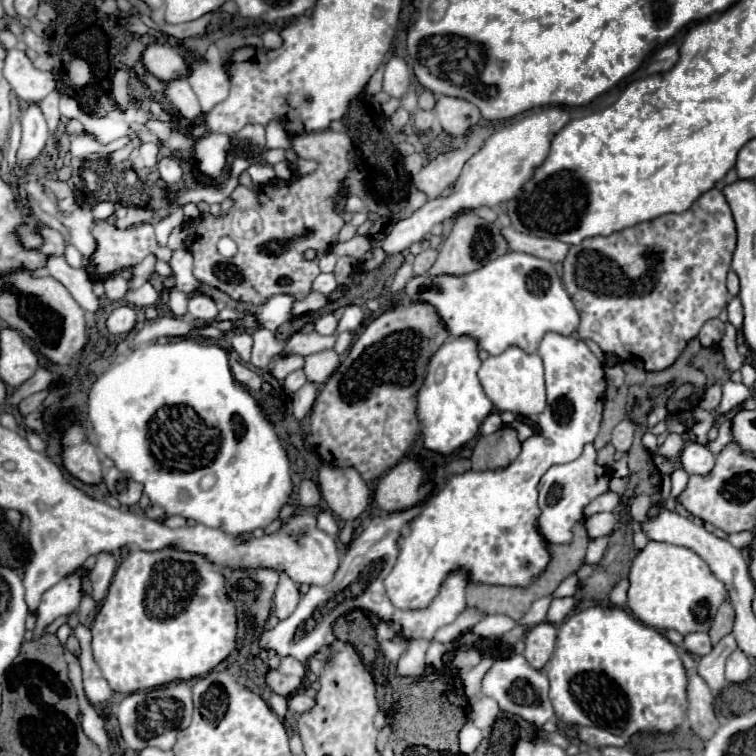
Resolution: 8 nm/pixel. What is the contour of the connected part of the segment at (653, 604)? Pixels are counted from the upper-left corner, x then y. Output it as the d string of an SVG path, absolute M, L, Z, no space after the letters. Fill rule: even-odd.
M647 542L631 564L629 582L627 607L631 614L647 626L659 630L673 628L683 636L693 632L709 632L721 602L727 598L723 582L715 578L701 556L689 548L667 542Z

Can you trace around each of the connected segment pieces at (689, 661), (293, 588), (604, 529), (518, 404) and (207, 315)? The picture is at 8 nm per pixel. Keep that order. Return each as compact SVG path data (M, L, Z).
M683 652L681 660L687 670L687 702L689 702L687 724L695 730L695 734L701 740L709 740L713 736L713 732L719 728L719 722L713 712L713 694L711 694L707 682L703 682L703 678L699 678L695 658L691 654Z
M281 574L281 578L279 578L273 604L275 604L275 612L273 612L273 614L275 614L279 620L289 618L289 616L293 614L295 606L299 604L297 584L295 584L293 580L289 580L285 574Z
M597 512L589 518L585 518L585 528L587 528L587 534L591 539L607 536L611 532L611 514Z
M509 346L499 356L489 356L483 360L479 370L479 382L497 410L509 410L515 414L531 416L545 408L545 380L543 380L543 360L539 354L527 354L519 346Z
M189 294L189 316L199 320L211 320L219 314L215 302L205 294Z

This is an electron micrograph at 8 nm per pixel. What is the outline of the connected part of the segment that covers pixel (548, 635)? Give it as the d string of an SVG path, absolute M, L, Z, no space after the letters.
M549 622L537 624L535 628L529 630L525 636L525 658L527 662L541 670L553 656L555 650L555 640L557 640L557 628Z

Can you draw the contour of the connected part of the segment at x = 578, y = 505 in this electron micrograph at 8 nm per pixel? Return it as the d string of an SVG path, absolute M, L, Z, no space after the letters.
M587 444L577 460L569 464L551 466L539 482L539 532L545 536L545 540L551 544L571 544L573 526L583 520L585 506L589 506L601 494L609 492L611 476L611 468L597 464L597 452L593 444Z

